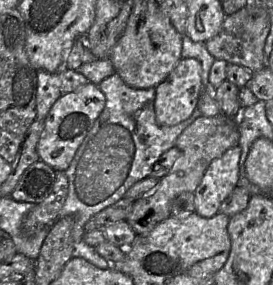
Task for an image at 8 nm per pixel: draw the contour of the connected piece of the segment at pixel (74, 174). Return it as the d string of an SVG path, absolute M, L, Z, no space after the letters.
M116 72L102 80L98 87L105 95L105 107L64 171L68 179L68 194L59 218L75 218L72 257L80 257L100 269L108 269L111 264L84 241L85 224L94 215L124 198L126 191L136 182L150 176L160 155L176 146L177 138L183 130L202 114L196 108L185 121L173 126L161 126L155 117L154 87L132 88Z

